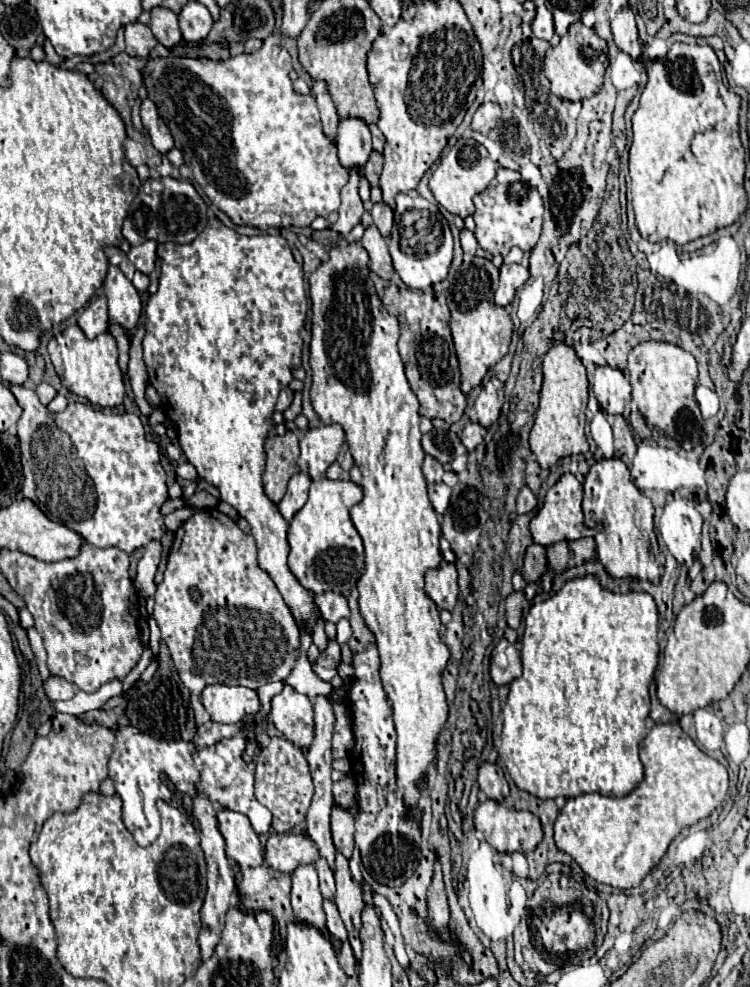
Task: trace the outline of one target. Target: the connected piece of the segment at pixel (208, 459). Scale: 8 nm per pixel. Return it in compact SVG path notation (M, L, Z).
M217 218L215 222L211 220L207 224L207 228L197 236L197 240L193 240L191 244L173 244L173 242L165 242L157 248L159 258L163 260L161 264L161 278L159 278L159 288L155 294L149 296L147 308L145 308L145 340L143 340L143 352L145 352L145 364L147 364L147 372L149 372L149 382L153 384L153 388L157 390L157 394L161 396L161 408L163 412L177 424L179 428L179 446L183 450L183 454L187 456L187 460L197 468L199 476L215 486L221 492L221 500L231 504L239 516L243 516L249 522L251 534L255 538L255 546L257 546L257 560L259 560L259 568L265 570L271 580L275 582L277 590L281 592L285 604L291 608L291 614L297 622L299 628L311 628L315 626L315 622L319 620L319 608L311 596L311 592L307 588L303 588L299 584L299 580L293 576L293 572L289 572L289 564L287 564L287 554L289 554L289 542L287 542L287 530L289 524L287 520L281 516L281 512L277 512L277 506L265 496L263 492L263 484L261 484L261 476L265 470L265 450L263 450L263 442L273 426L273 412L275 412L275 402L277 402L277 394L293 380L291 368L293 366L301 366L301 346L303 340L299 336L299 330L305 324L305 314L307 314L307 296L305 296L305 284L303 284L303 268L301 264L295 262L291 248L287 244L287 240L283 236L241 236L237 234L233 228L227 228L225 224L221 224Z

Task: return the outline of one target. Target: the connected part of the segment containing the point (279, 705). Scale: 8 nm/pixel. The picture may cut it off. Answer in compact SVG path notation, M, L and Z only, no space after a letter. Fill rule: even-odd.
M285 684L283 692L273 698L269 720L297 748L307 750L313 742L313 704L291 686Z

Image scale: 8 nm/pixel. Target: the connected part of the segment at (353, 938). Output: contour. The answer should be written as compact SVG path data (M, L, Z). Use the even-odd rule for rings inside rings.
M337 852L337 870L335 870L335 884L337 884L337 894L335 894L335 906L339 908L339 914L341 914L341 920L347 928L347 934L349 934L349 942L351 942L351 948L353 948L353 956L357 960L357 966L359 966L359 960L361 960L361 940L359 940L359 930L361 930L361 912L365 908L365 902L363 902L363 892L359 888L359 884L353 880L351 872L349 872L349 864L347 864L347 858Z

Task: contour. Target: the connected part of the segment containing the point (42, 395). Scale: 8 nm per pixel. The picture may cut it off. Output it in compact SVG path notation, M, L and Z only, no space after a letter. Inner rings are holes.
M43 382L43 384L39 384L37 386L37 396L39 396L39 400L41 400L41 404L49 404L53 398L55 398L55 388L51 386L51 384L47 384L47 382Z

